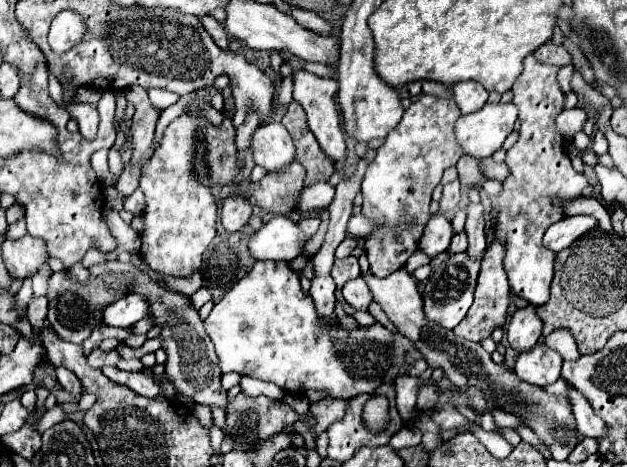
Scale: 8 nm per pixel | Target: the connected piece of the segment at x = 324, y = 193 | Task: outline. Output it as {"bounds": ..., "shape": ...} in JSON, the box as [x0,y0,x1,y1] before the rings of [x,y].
{"bounds":[299,181,335,215],"shape":[[[319,181],[319,183],[303,189],[299,213],[303,215],[303,213],[315,211],[315,209],[327,209],[333,199],[335,199],[335,187],[329,181]]]}

